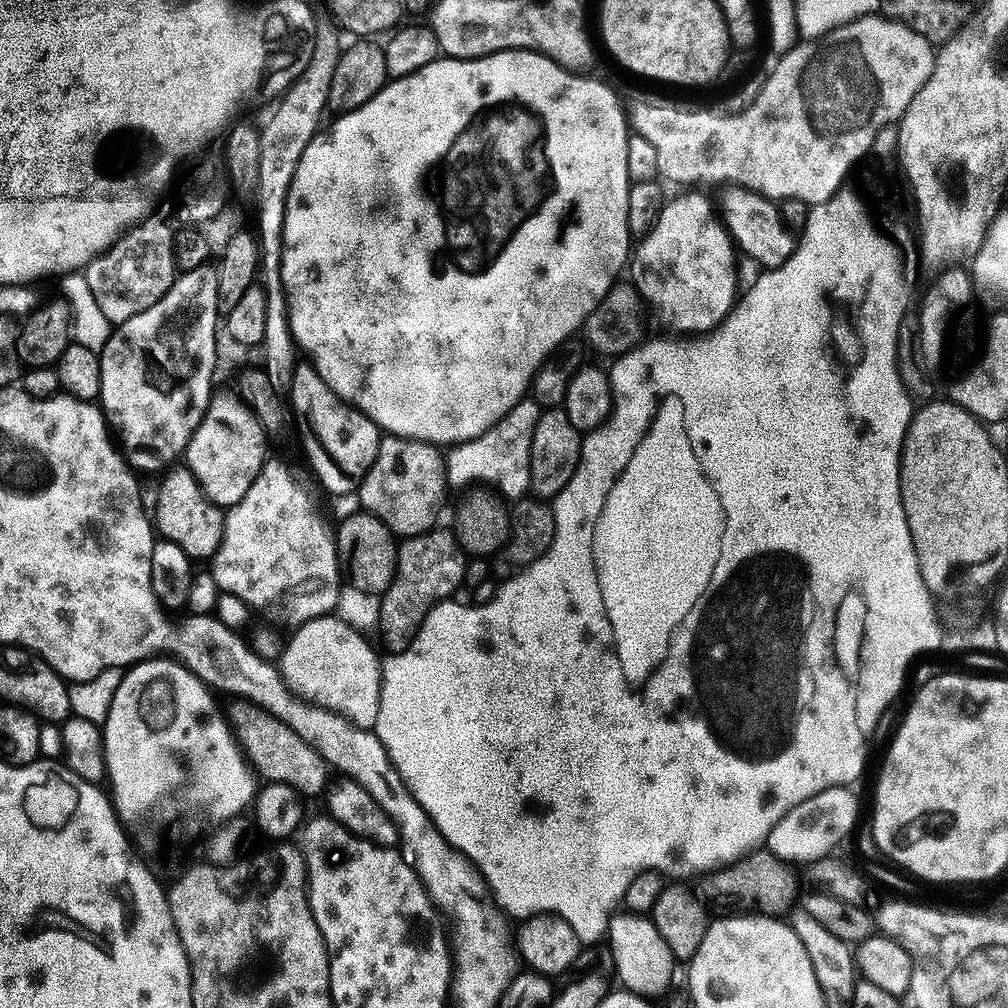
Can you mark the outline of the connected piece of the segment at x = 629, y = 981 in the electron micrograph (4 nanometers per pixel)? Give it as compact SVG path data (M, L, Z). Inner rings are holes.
M621 911L608 922L607 939L612 939L612 960L616 963L616 976L627 991L636 996L653 998L669 991L676 976L678 961L676 955L666 946L658 934L654 922L647 915ZM670 987L670 988L668 988ZM668 988L668 989L667 989Z

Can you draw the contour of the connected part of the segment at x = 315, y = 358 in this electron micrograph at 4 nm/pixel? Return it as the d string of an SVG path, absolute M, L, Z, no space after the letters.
M513 50L513 51L511 51L511 52L495 52L495 53L494 53L494 54L490 54L490 55L489 55L489 56L479 56L479 57L478 57L478 58L474 58L474 59L473 59L473 60L457 60L457 59L455 59L455 58L441 58L441 59L438 59L438 60L435 60L435 61L434 61L434 62L430 62L430 63L429 63L429 64L427 64L427 65L426 65L426 66L422 66L422 70L418 70L418 71L417 71L417 72L415 72L415 73L414 73L414 74L410 74L410 75L409 75L409 76L398 76L398 77L395 77L395 78L392 78L392 79L389 79L389 80L388 80L388 81L387 81L387 83L386 83L386 84L385 84L385 85L384 85L384 87L383 87L383 88L382 88L382 89L381 89L381 91L380 91L380 92L378 92L378 93L376 93L376 94L374 94L374 96L373 96L373 97L372 97L372 98L370 98L370 100L369 100L369 101L367 101L367 102L366 102L366 103L365 103L365 104L364 104L364 105L360 105L360 106L358 106L358 107L357 107L357 108L356 108L356 109L352 109L352 110L350 110L350 111L349 111L349 112L346 112L346 113L343 113L343 114L340 114L340 115L337 115L337 116L336 116L336 117L335 117L335 119L337 119L337 120L336 120L336 121L334 121L334 122L333 122L333 124L332 124L332 132L327 132L327 130L321 130L321 131L319 131L319 132L317 132L317 133L316 133L316 137L315 137L315 138L313 138L313 139L312 139L312 141L311 141L311 142L310 142L310 146L306 146L306 150L302 150L302 158L298 158L298 170L294 170L294 178L293 178L293 179L292 179L292 181L291 181L291 182L290 182L290 186L289 186L289 187L288 187L288 193L287 193L287 194L286 194L286 210L285 210L285 211L284 211L284 230L283 230L283 233L282 233L282 247L281 247L281 249L280 249L280 262L279 262L279 265L278 265L278 271L280 271L280 279L278 279L278 285L279 285L279 286L280 286L280 288L281 288L281 290L282 290L282 291L283 291L283 292L284 292L284 298L285 298L285 306L286 306L286 308L287 308L287 318L288 318L288 328L289 328L289 330L290 330L290 332L291 332L291 333L292 333L292 338L293 338L293 340L295 340L295 347L296 347L296 348L297 348L297 349L299 349L299 351L300 351L300 352L301 352L301 353L303 353L303 355L304 355L304 352L305 352L305 354L306 354L306 355L308 355L308 356L305 356L305 357L306 357L306 360L307 360L307 363L309 363L309 364L311 364L311 365L312 365L312 369L314 369L314 371L315 371L315 372L316 372L316 373L318 373L318 374L319 374L319 376L320 376L320 377L321 377L321 378L322 378L322 382L326 382L326 386L330 386L330 390L334 390L334 394L338 394L338 398L342 398L342 399L343 399L343 400L344 400L344 401L346 401L346 402L347 402L347 404L351 404L351 405L352 405L352 407L354 407L354 408L357 408L357 410L358 410L358 411L360 411L360 412L361 412L361 413L362 413L362 414L366 414L366 418L370 418L370 419L371 419L371 420L373 420L373 421L374 421L374 422L375 422L375 424L376 424L376 425L378 425L378 426L379 426L379 427L380 427L380 430L381 430L381 433L384 433L384 434L387 434L387 435L390 435L390 436L405 436L405 438L407 438L407 440L425 440L425 442L427 442L427 444L435 444L435 445L437 445L437 446L445 446L445 445L444 445L444 444L448 444L448 445L447 445L447 446L455 446L455 445L457 445L457 444L464 444L464 443L465 443L465 442L467 442L467 440L477 440L477 438L479 438L479 436L481 436L481 435L482 435L482 433L484 433L484 432L485 432L485 431L486 431L486 430L490 430L490 426L494 426L494 425L495 425L495 424L497 424L497 423L498 423L498 421L499 421L499 420L501 420L501 418L502 418L502 417L504 417L504 415L505 415L505 414L507 414L507 412L508 412L508 411L509 411L509 410L510 410L510 409L512 409L512 408L513 408L513 407L514 407L514 406L515 406L515 405L516 405L516 403L518 403L518 402L519 402L519 400L522 400L522 399L525 399L525 396L526 396L526 393L527 393L527 392L528 392L528 391L529 391L529 388L530 388L530 385L531 385L531 382L532 382L532 379L534 379L534 378L535 378L535 376L536 376L536 373L537 373L537 372L539 372L539 371L540 371L540 369L541 369L541 368L543 368L543 367L544 367L544 362L545 362L545 360L547 360L547 359L548 359L548 357L549 357L549 356L551 356L551 355L552 355L552 353L553 353L553 352L555 352L555 351L556 351L556 349L557 349L557 348L559 348L559 347L560 347L560 345L561 345L561 344L563 344L563 343L564 343L564 341L565 341L565 340L567 340L567 339L569 339L569 338L572 338L572 337L575 337L575 336L576 336L576 335L577 335L577 333L579 333L579 332L580 332L580 331L581 331L581 329L583 329L583 326L584 326L584 323L585 323L585 320L586 320L586 319L587 319L587 317L588 317L588 316L589 316L589 315L591 315L591 313L592 313L592 312L593 312L593 311L595 311L595 309L596 309L596 308L597 308L597 306L599 306L599 304L600 304L600 303L601 303L601 302L602 302L602 300L603 300L603 298L604 298L604 296L605 296L605 295L606 295L606 294L607 294L607 292L608 292L608 291L610 291L610 290L611 290L611 288L612 288L612 286L613 286L613 284L615 284L615 283L616 283L616 282L617 282L617 280L618 280L618 277L619 277L619 276L620 276L620 275L618 275L618 274L619 274L619 272L620 272L620 271L622 271L622 270L623 270L623 268L624 268L624 271L625 271L625 268L626 268L626 265L627 265L627 264L628 264L628 263L629 263L629 260L630 260L630 246L629 246L629 250L628 250L628 240L629 240L629 241L630 241L630 233L629 233L629 231L628 231L628 189L629 189L629 187L630 187L630 179L629 179L629 180L628 180L628 136L629 136L629 137L630 137L630 121L629 121L629 119L628 119L628 117L627 117L627 115L626 115L626 108L625 108L625 105L624 105L624 104L623 104L623 103L622 103L622 104L621 104L621 105L620 105L620 100L619 100L619 98L618 98L618 97L616 97L616 92L615 92L615 90L614 90L614 89L612 89L612 88L611 88L611 86L610 86L610 85L608 85L608 84L603 84L603 82L602 82L602 81L600 81L600 80L591 80L591 78L590 78L590 77L588 77L588 76L584 76L584 75L588 75L588 74L577 74L577 73L576 73L576 72L575 72L575 71L572 71L572 70L569 70L569 69L566 69L566 68L563 68L563 66L561 66L561 65L560 65L560 64L559 64L559 63L558 63L558 62L554 62L554 61L553 61L553 60L551 60L551 58L550 58L550 57L549 57L549 56L544 56L544 55L542 55L542 54L541 54L541 52L526 52L526 51L523 51L523 50Z

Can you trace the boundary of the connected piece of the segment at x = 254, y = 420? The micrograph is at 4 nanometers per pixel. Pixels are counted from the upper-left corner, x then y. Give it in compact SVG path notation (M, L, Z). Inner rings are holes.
M217 391L184 449L183 459L208 499L227 510L239 502L254 478L258 478L269 455L268 443L269 437L247 401L235 391Z

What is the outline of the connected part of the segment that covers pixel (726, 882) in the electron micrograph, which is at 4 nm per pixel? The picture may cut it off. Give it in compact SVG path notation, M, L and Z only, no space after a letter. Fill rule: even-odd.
M756 850L733 864L725 864L716 871L707 873L703 877L705 901L720 899L729 904L732 910L748 910L753 904L757 913L765 916L783 917L793 911L792 903L796 900L796 872L791 863L780 860L769 850Z

